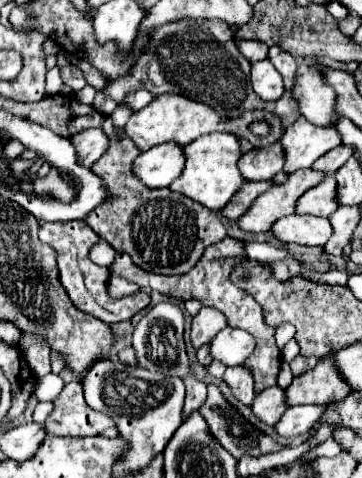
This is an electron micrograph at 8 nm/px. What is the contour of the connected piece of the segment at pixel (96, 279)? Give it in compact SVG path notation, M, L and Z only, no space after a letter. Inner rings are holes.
M83 220L45 222L45 224L41 224L39 240L43 240L45 244L49 244L57 252L57 266L59 266L61 284L65 286L65 290L67 290L69 298L73 300L73 304L77 308L81 308L83 312L87 312L87 314L103 320L105 324L113 324L113 322L129 320L139 310L143 310L143 308L149 306L151 298L149 298L149 294L143 294L143 292L135 292L131 296L125 296L123 300L109 298L109 294L107 294L109 268L97 266L89 258L89 250L91 250L91 246L95 246L99 242L99 236Z

